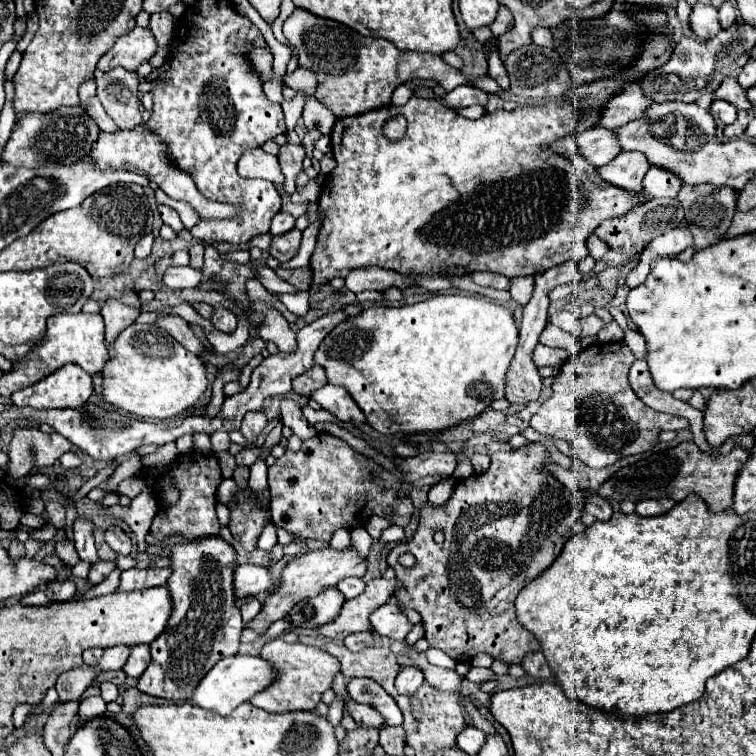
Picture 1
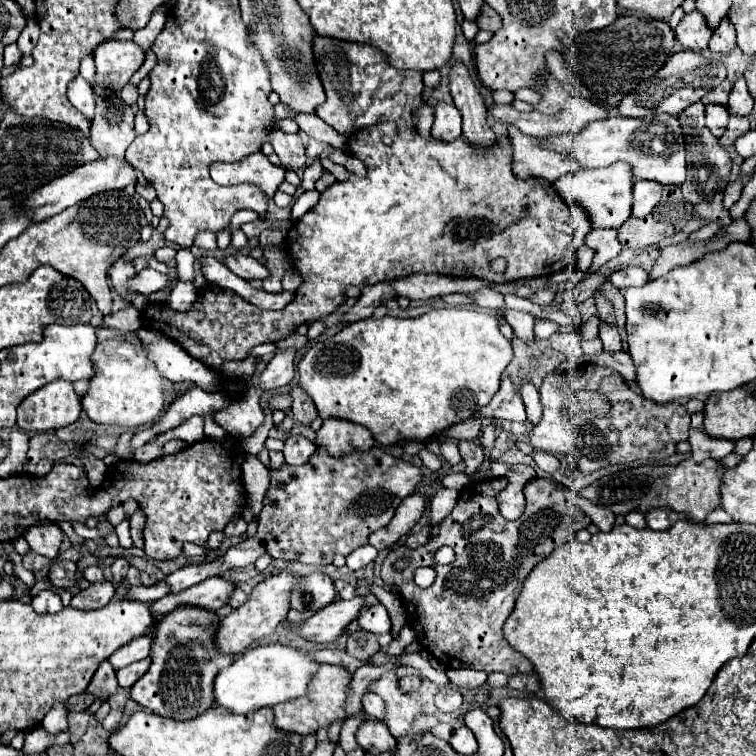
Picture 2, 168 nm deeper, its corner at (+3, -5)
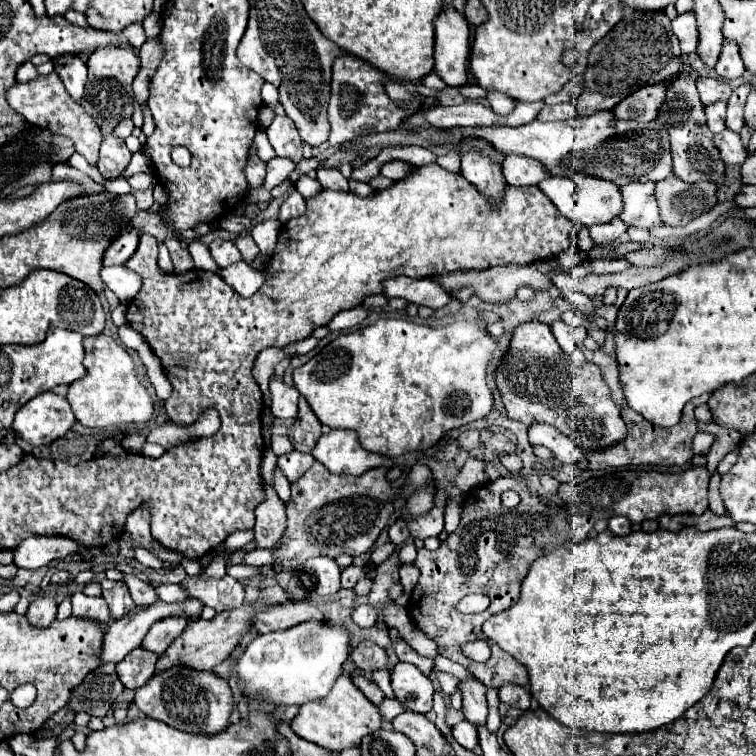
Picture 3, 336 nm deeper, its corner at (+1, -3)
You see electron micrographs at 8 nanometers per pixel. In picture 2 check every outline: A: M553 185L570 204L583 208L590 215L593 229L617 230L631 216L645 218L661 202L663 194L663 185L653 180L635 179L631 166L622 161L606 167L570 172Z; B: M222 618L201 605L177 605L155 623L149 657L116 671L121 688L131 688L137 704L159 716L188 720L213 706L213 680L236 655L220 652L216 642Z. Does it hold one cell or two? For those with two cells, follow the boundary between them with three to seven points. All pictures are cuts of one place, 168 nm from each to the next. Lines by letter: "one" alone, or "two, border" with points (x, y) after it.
A: two, border (635, 179), (632, 186), (631, 215)
B: two, border (149, 657), (150, 662), (147, 669), (131, 687)

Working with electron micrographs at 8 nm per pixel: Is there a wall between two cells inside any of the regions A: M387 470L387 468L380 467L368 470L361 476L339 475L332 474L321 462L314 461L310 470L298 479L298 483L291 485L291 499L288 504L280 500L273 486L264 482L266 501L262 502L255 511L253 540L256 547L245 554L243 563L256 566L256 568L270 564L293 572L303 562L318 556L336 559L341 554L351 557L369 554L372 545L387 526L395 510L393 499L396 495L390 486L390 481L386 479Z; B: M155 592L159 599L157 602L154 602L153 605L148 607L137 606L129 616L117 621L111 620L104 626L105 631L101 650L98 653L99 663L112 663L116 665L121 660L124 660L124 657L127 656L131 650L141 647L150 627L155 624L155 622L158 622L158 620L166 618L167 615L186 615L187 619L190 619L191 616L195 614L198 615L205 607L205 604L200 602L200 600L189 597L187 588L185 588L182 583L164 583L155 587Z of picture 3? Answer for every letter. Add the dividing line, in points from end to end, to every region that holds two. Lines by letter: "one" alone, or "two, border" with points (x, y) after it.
A: two, border (285, 504), (286, 526), (280, 539), (272, 548), (256, 547)
B: two, border (189, 597), (184, 601), (171, 603), (158, 599)

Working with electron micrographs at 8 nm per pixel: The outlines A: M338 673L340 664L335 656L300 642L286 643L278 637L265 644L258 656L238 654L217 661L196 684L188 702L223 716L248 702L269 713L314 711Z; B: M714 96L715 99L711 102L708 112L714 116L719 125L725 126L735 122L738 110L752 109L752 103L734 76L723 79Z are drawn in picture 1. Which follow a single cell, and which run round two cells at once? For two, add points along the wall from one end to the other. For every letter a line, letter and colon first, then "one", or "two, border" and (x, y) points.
A: two, border (259, 656), (265, 658), (274, 666), (277, 678), (260, 690), (250, 701)
B: two, border (715, 98), (723, 98), (738, 109)

